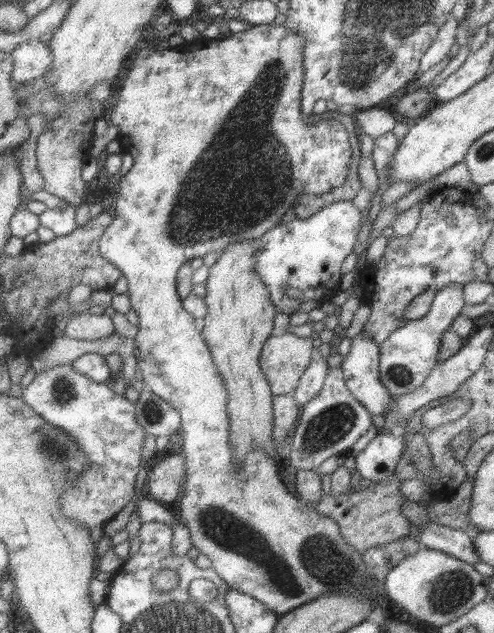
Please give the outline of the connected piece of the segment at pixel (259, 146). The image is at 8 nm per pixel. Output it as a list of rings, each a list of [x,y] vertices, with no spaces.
[[[282,23],[274,25],[247,25],[243,31],[232,32],[229,37],[207,39],[196,37],[190,42],[185,42],[178,47],[168,47],[163,51],[148,51],[141,49],[138,56],[133,59],[132,67],[128,70],[122,88],[118,92],[118,100],[112,106],[110,122],[118,127],[117,141],[120,143],[121,152],[132,156],[134,164],[119,178],[120,186],[117,190],[117,199],[114,202],[114,218],[105,228],[99,239],[99,252],[110,264],[120,270],[121,275],[127,280],[127,295],[131,308],[137,313],[139,323],[135,338],[135,357],[137,368],[142,375],[142,383],[151,393],[159,396],[172,408],[178,411],[182,435],[182,451],[185,462],[183,474],[182,499],[178,502],[179,522],[186,526],[189,532],[191,546],[198,549],[200,554],[208,557],[214,573],[230,588],[246,594],[254,601],[265,605],[268,610],[277,616],[284,615],[306,602],[314,600],[322,594],[348,594],[358,592],[370,582],[371,574],[363,563],[361,555],[351,546],[343,542],[338,525],[326,516],[319,515],[315,509],[303,502],[298,496],[294,497],[288,492],[286,486],[280,481],[276,471],[276,463],[270,455],[261,450],[248,451],[241,463],[235,461],[235,452],[229,441],[229,418],[226,412],[227,392],[222,386],[222,378],[218,376],[218,369],[212,360],[207,344],[201,335],[201,330],[196,329],[194,317],[184,310],[181,298],[176,292],[175,276],[178,269],[188,263],[192,258],[198,258],[207,253],[220,254],[232,242],[256,241],[274,225],[280,222],[280,217],[288,208],[291,208],[295,198],[301,194],[324,194],[342,185],[349,174],[348,167],[351,162],[351,147],[345,127],[336,120],[321,121],[318,123],[304,123],[300,121],[301,86],[303,83],[303,40],[300,35],[295,35]]]

